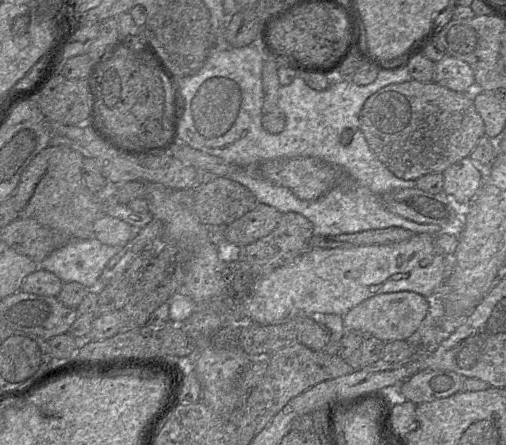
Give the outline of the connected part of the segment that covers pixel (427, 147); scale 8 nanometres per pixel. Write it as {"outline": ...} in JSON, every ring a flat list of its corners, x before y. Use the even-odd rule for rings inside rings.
{"outline":[[410,80,389,84,371,95,359,114,359,128,376,157,398,178,418,180,436,174,470,156,478,140,485,135,483,120,477,112,472,92,456,92,437,83]]}

